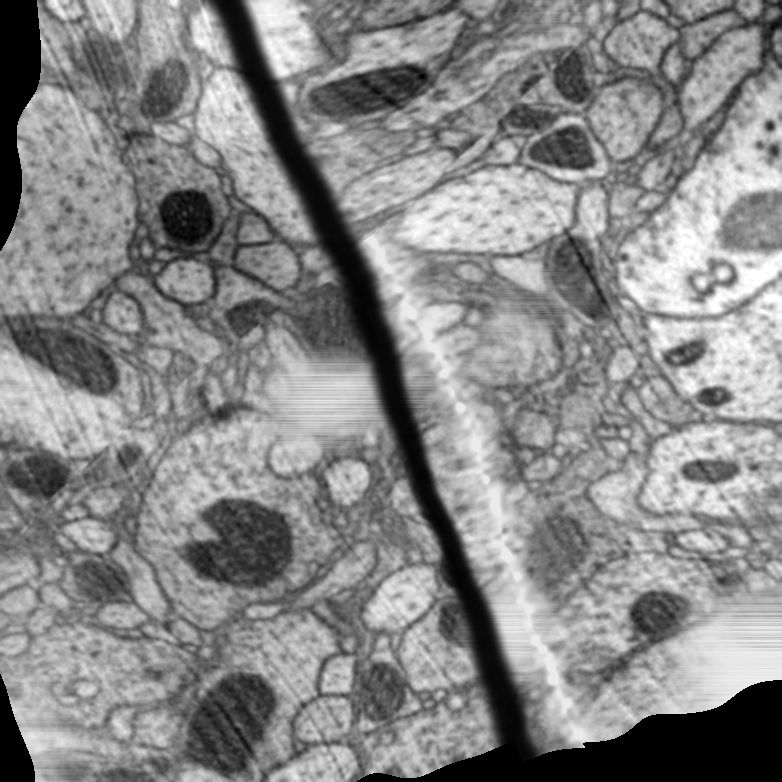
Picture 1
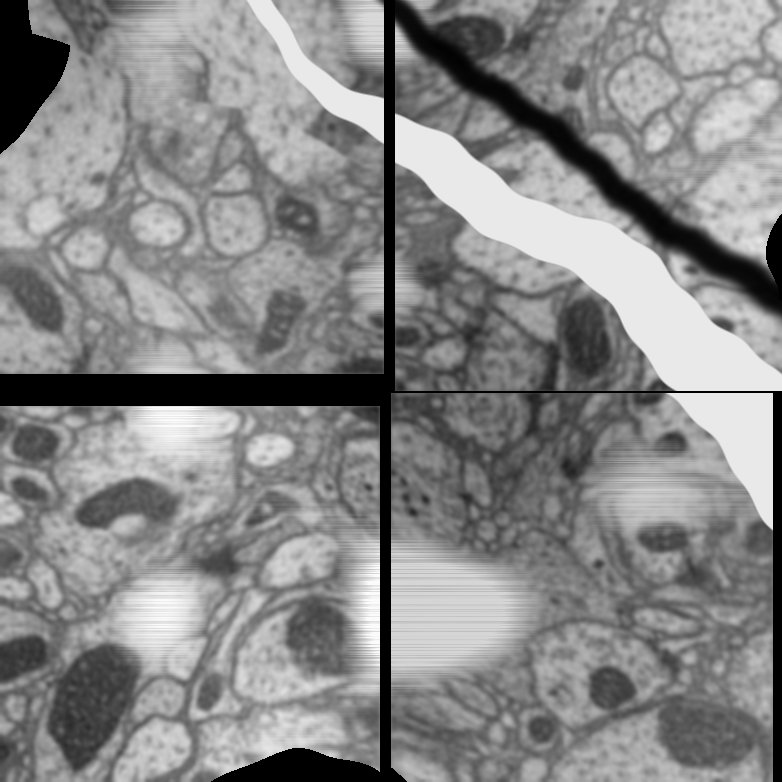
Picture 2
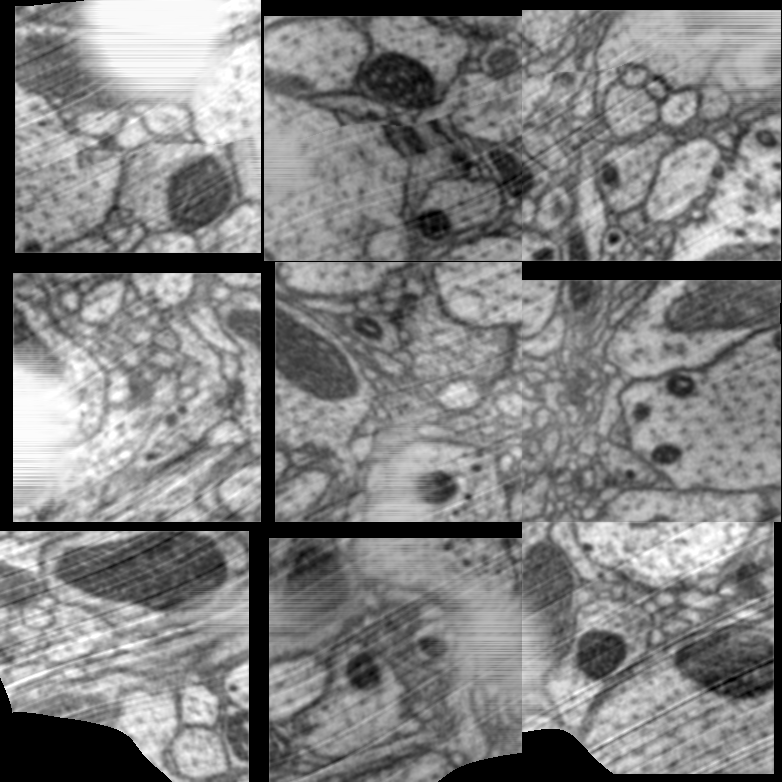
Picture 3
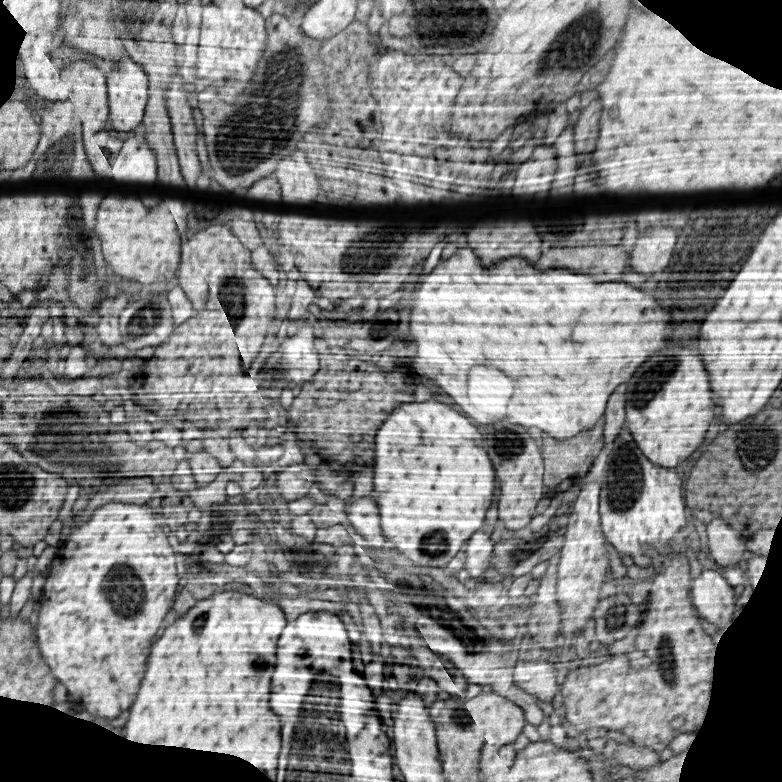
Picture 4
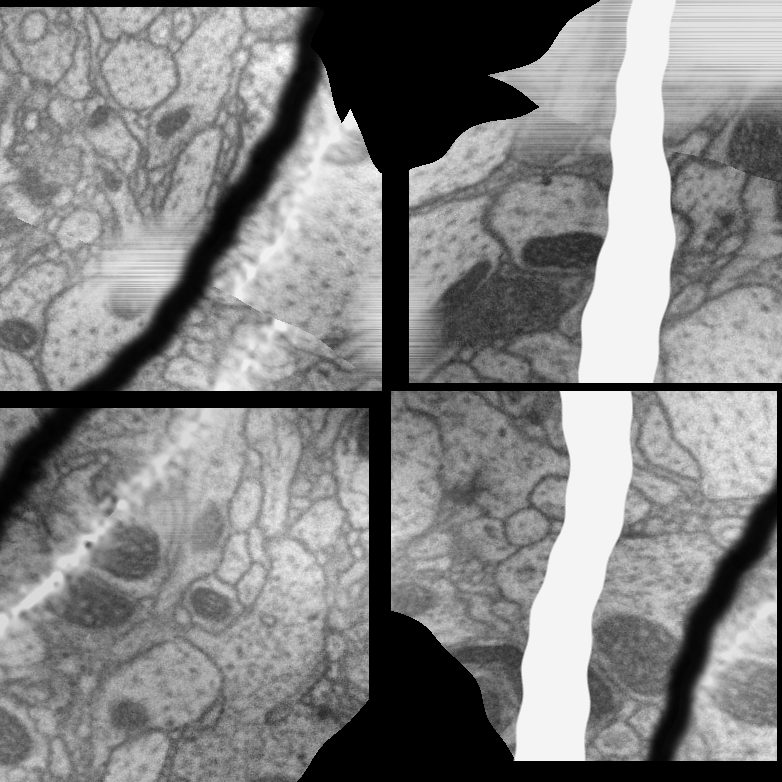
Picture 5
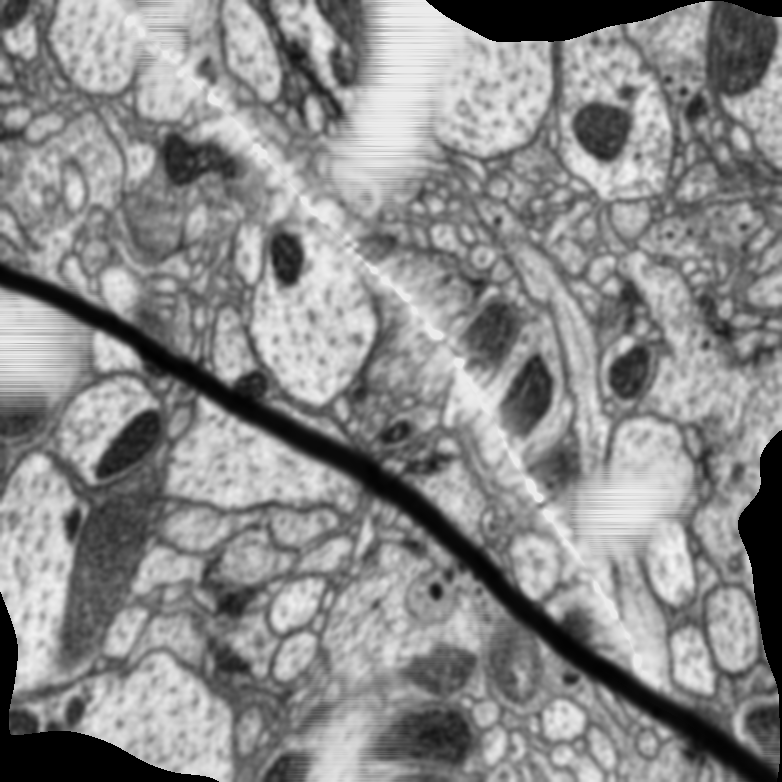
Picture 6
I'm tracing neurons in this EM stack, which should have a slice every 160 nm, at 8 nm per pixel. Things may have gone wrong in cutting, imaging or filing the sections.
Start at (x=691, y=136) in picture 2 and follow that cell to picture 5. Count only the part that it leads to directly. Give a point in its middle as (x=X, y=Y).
(x=192, y=175)

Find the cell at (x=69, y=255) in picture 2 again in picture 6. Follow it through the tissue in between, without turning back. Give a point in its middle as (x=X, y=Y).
(x=296, y=652)

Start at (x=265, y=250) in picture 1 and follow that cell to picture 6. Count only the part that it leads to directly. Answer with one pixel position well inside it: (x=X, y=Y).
(x=298, y=527)

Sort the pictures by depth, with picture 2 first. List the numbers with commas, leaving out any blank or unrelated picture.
2, 1, 3, 4, 6, 5

